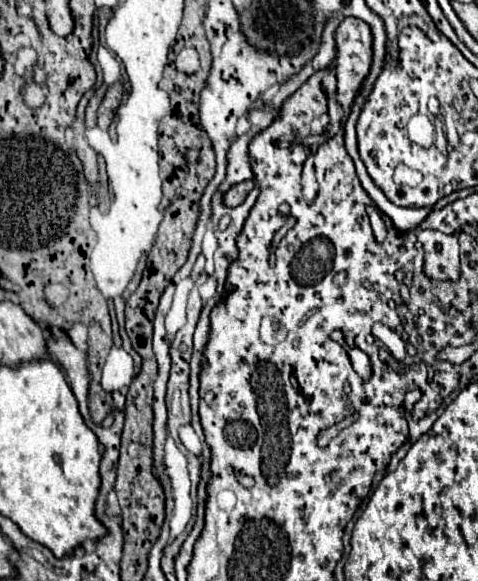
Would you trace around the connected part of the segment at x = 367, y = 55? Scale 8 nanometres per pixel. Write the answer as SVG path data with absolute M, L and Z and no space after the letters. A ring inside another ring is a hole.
M346 18L336 30L334 70L338 80L336 100L350 108L372 66L372 32L358 18Z

